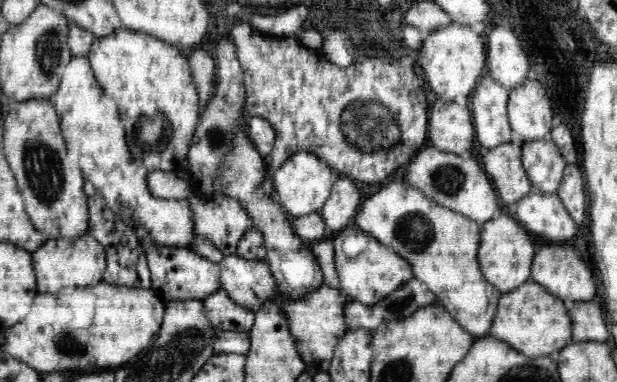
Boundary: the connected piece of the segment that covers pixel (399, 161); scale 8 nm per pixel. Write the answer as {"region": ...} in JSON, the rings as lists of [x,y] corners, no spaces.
{"region":[[[239,24],[237,26],[237,32],[231,36],[233,44],[237,46],[236,56],[239,59],[242,71],[243,71],[243,84],[244,84],[244,112],[248,117],[260,117],[267,120],[271,127],[274,129],[274,146],[271,154],[268,158],[268,166],[277,170],[292,159],[299,152],[307,152],[310,155],[314,155],[327,162],[327,164],[335,170],[338,170],[342,177],[349,180],[365,181],[365,183],[381,183],[386,180],[389,174],[393,174],[399,166],[403,164],[411,164],[411,160],[421,151],[421,146],[428,145],[427,133],[428,133],[428,117],[430,108],[427,106],[427,100],[425,100],[425,93],[421,91],[419,85],[419,79],[415,75],[414,69],[418,69],[414,65],[413,60],[403,60],[401,62],[401,68],[395,68],[395,72],[391,72],[391,80],[389,80],[389,72],[385,74],[387,66],[383,64],[383,74],[379,74],[379,60],[377,60],[377,74],[375,74],[375,80],[373,80],[373,74],[369,68],[369,64],[356,64],[351,63],[347,67],[339,67],[334,63],[331,63],[326,55],[321,50],[315,50],[311,47],[299,44],[297,37],[283,37],[272,36],[265,38],[261,36],[259,29],[253,30],[249,24]]]}

